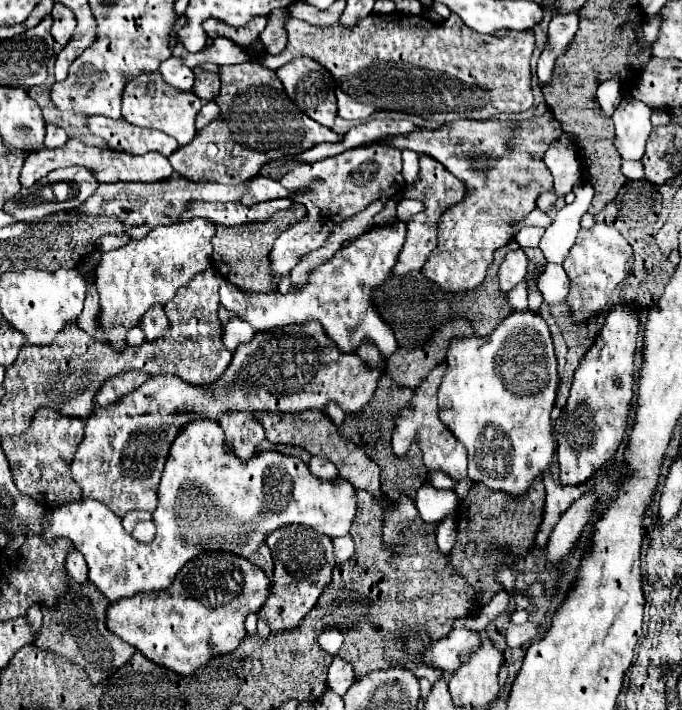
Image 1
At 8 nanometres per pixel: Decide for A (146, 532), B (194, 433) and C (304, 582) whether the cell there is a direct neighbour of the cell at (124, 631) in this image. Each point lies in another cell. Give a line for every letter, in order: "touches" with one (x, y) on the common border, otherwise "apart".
A: apart
B: touches (179, 571)
C: touches (267, 597)

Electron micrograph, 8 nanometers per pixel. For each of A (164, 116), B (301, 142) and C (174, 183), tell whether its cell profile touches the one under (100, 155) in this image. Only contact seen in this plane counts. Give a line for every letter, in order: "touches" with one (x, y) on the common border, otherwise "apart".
A: apart
B: touches (170, 164)
C: touches (137, 181)

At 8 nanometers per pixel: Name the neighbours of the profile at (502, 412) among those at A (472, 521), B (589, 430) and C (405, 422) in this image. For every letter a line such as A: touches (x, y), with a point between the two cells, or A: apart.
A: touches (529, 486)
B: touches (553, 436)
C: touches (445, 425)

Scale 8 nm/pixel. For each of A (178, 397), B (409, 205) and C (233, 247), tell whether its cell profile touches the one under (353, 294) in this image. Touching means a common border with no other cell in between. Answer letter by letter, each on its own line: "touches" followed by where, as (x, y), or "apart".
A: touches (319, 325)
B: touches (396, 213)
C: touches (247, 289)

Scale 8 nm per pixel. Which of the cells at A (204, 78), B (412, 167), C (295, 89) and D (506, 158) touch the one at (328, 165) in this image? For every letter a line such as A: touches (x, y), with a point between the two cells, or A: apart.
A: apart
B: touches (402, 169)
C: apart
D: touches (393, 146)

